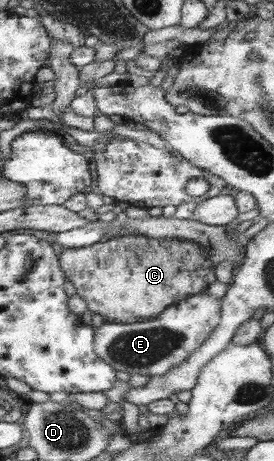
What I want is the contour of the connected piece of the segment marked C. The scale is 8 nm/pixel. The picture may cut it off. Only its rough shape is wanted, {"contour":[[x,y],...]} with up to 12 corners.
{"contour":[[117,236],[61,248],[106,322],[159,318],[217,280],[183,238]]}

